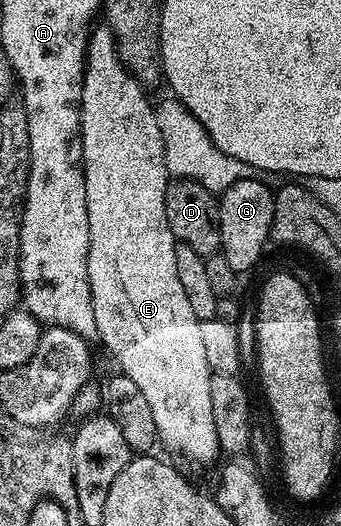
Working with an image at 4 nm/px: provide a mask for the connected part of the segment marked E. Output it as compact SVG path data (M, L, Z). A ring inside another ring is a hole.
M100 26L101 28L94 27L89 33L89 45L85 48L85 77L83 78L83 94L81 95L81 166L85 170L85 189L87 190L87 222L89 223L89 253L87 254L87 274L89 275L89 281L91 282L91 302L93 303L93 309L95 310L95 326L97 327L97 336L99 340L109 347L111 355L117 359L117 364L120 371L127 378L131 378L131 382L135 382L135 386L139 386L139 391L146 396L148 404L151 406L151 415L155 418L155 426L157 427L157 434L160 443L166 444L173 452L178 452L181 456L186 456L189 460L213 460L216 456L219 456L221 447L219 446L219 438L215 434L215 417L211 415L211 377L215 375L212 370L207 366L207 353L204 350L203 342L201 340L199 326L201 321L198 320L195 310L191 310L190 304L187 303L187 294L183 294L183 286L179 283L179 274L175 271L175 246L177 241L173 239L171 234L171 226L167 226L167 210L165 209L165 191L170 182L170 175L168 170L165 169L165 155L163 154L163 134L159 130L159 122L157 121L157 114L154 105L149 105L149 100L145 97L146 89L137 81L136 78L129 73L125 64L119 58L117 53L117 43L113 37L113 31L107 26Z

